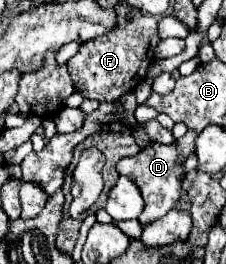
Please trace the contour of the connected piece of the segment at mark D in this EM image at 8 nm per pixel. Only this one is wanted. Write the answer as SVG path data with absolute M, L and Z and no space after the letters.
M186 133L182 139L174 141L172 145L162 145L162 143L150 143L146 149L142 149L138 155L132 157L122 157L116 165L116 171L120 175L130 177L138 187L144 197L144 211L138 221L142 225L162 217L170 209L176 207L180 195L182 195L182 179L184 179L184 163L190 155L196 151L196 133Z

